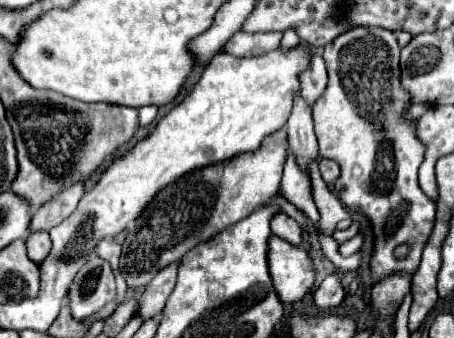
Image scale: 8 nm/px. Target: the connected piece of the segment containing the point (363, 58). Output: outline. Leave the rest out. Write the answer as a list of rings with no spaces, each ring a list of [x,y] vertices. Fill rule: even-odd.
[[[356,26],[340,34],[340,38],[324,46],[324,62],[330,80],[324,96],[312,108],[320,156],[336,160],[342,168],[342,174],[336,182],[338,198],[350,212],[358,212],[372,222],[376,246],[370,270],[374,282],[386,278],[392,272],[414,272],[420,264],[424,242],[428,242],[436,220],[436,202],[428,198],[418,184],[418,168],[424,160],[424,144],[420,144],[416,136],[416,120],[404,118],[412,102],[410,94],[400,86],[400,50],[402,48],[398,44],[396,32],[390,30]],[[384,144],[390,144],[392,152],[382,152]],[[400,244],[408,244],[410,252],[406,258],[396,260],[394,248]]]

